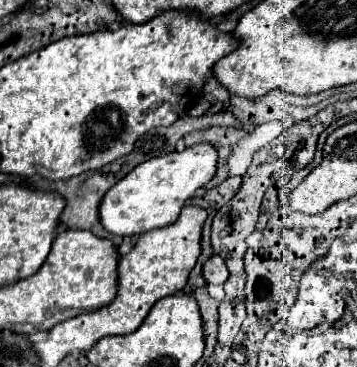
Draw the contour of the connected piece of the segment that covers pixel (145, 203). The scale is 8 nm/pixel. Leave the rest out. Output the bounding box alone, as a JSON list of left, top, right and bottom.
[98,143,216,235]

